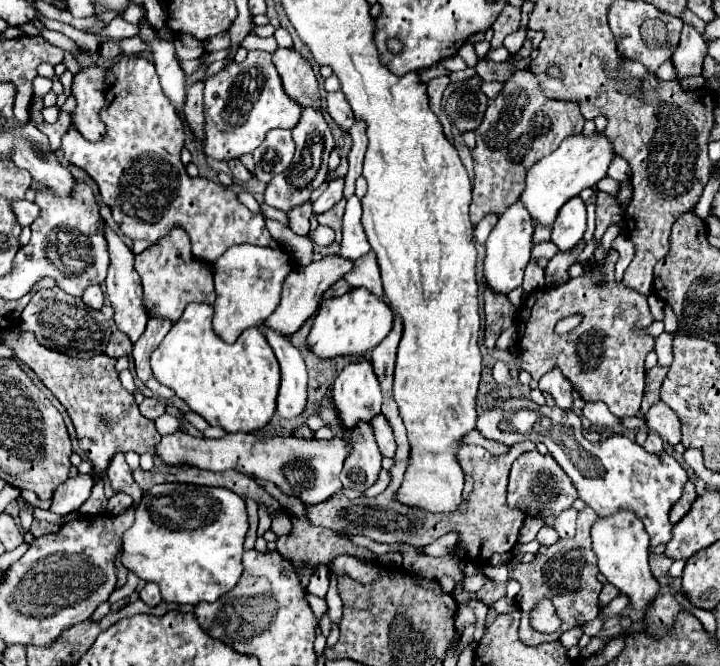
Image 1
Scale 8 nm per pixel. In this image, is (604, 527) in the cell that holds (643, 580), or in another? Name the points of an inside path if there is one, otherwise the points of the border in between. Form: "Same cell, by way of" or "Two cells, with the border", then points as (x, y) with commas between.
Same cell, by way of (610, 542)

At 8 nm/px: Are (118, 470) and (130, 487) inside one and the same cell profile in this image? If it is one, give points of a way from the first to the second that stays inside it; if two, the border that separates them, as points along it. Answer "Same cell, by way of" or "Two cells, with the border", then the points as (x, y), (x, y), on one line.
Same cell, by way of (122, 484)

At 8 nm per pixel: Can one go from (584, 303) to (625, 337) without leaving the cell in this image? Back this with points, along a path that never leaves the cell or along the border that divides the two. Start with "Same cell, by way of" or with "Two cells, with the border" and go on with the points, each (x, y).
Same cell, by way of (612, 332)

